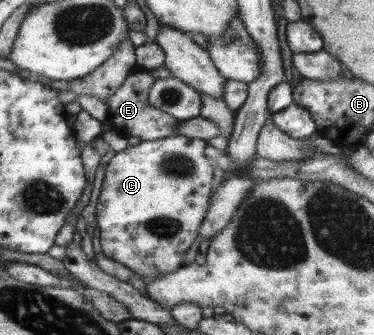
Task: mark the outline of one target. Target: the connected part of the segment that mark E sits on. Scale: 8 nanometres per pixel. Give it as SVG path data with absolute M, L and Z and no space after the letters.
M131 72L125 78L125 82L113 91L113 95L107 97L107 120L111 129L125 137L135 136L142 141L159 140L167 136L177 136L177 122L171 114L159 110L149 104L149 90L155 82L155 76L147 72Z

